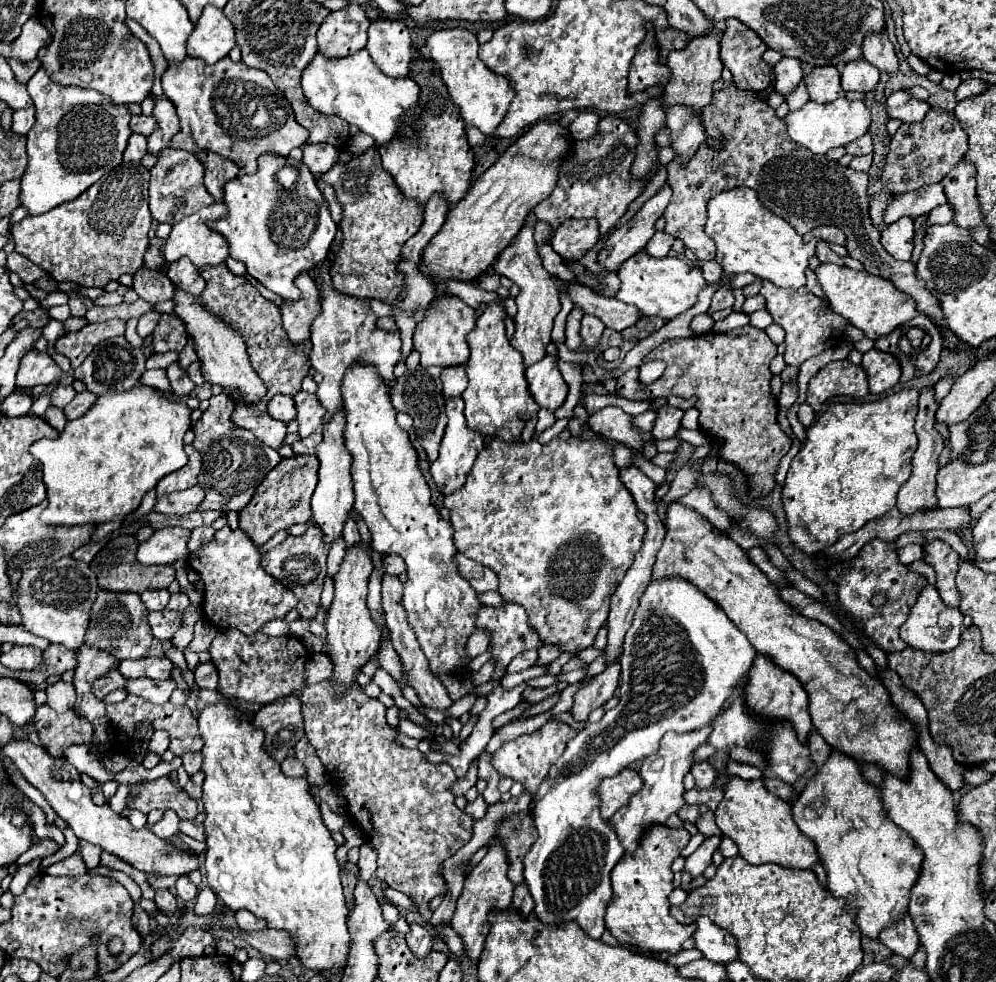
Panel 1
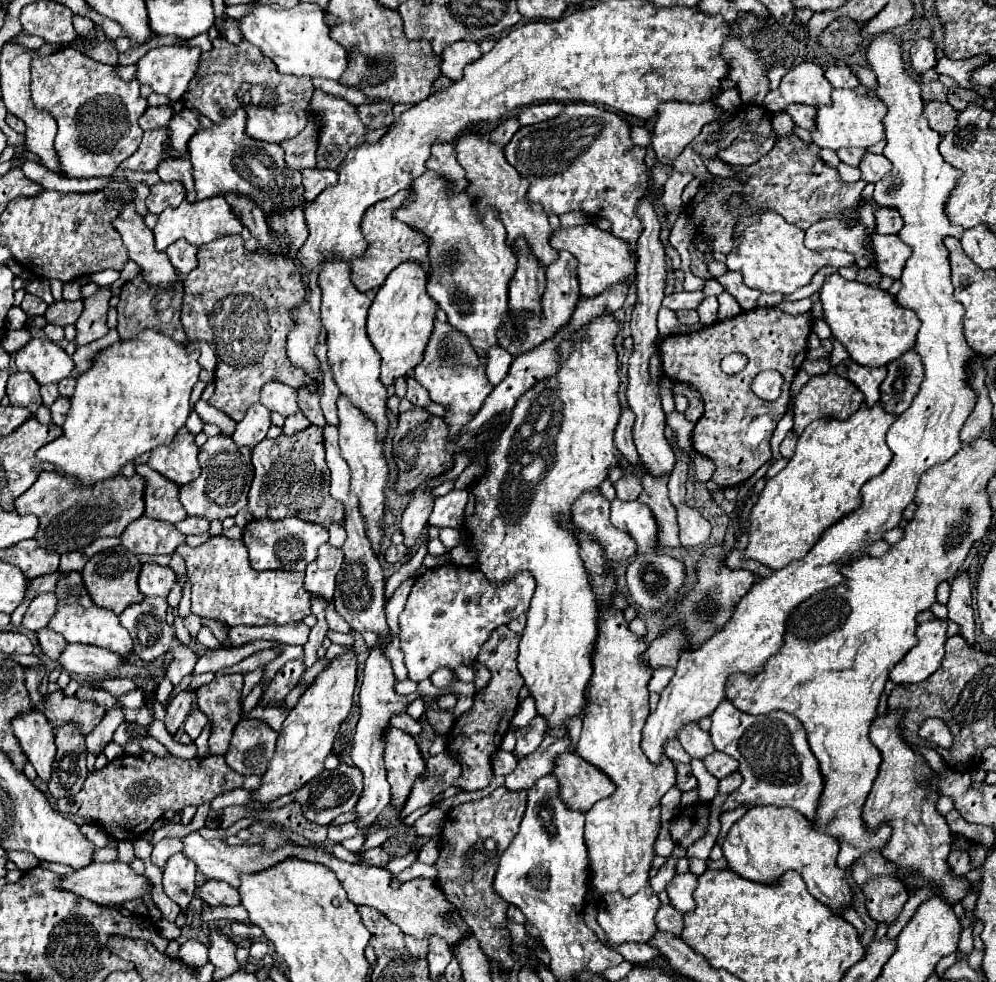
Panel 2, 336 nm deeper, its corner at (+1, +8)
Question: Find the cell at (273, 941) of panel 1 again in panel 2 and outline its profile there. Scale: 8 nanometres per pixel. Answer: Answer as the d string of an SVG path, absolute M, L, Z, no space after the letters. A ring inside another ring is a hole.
M111 862L111 864L89 864L87 868L81 868L69 876L63 876L61 888L67 888L97 904L123 904L129 900L141 900L145 894L151 894L153 882L145 874L133 872L129 864Z

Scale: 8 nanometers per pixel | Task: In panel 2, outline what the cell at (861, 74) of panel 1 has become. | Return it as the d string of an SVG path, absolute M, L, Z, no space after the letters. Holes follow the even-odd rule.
M831 66L825 70L825 78L831 82L833 88L857 88L859 86L859 78L851 72L849 66Z

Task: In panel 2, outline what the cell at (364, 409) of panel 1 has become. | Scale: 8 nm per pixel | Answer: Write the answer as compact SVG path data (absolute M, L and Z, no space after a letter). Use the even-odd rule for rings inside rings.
M327 264L327 268L319 274L319 286L323 292L321 302L321 322L327 330L327 358L329 368L333 372L333 380L343 396L349 398L349 402L363 412L367 420L373 422L377 430L377 440L385 444L389 420L387 420L387 392L383 388L383 382L379 380L379 364L381 358L375 352L371 340L365 332L365 318L367 310L371 306L371 296L365 292L359 292L351 282L351 270L343 268L343 264Z

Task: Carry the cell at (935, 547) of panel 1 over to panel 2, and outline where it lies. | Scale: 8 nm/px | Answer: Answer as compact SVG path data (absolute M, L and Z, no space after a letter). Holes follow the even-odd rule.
M961 572L951 582L951 596L947 602L949 620L961 626L961 636L965 636L971 644L975 644L975 618L971 606L971 580L969 572Z

